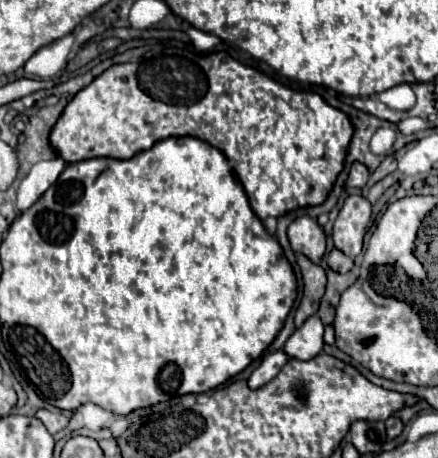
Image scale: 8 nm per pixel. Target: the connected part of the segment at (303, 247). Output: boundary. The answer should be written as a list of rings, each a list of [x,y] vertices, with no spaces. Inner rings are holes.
[[[300,216],[288,226],[288,238],[294,252],[306,254],[308,258],[314,258],[314,262],[320,262],[320,258],[326,252],[326,236],[320,224],[310,216]]]

